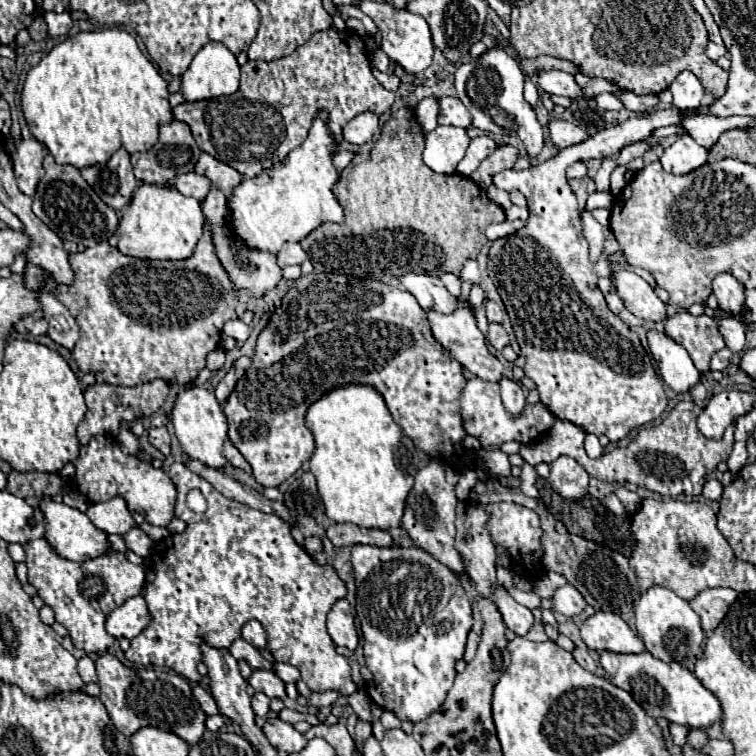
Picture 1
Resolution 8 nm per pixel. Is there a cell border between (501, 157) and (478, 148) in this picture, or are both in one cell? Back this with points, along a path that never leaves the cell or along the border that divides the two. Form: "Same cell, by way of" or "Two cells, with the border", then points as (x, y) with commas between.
Two cells, with the border (469, 178), (469, 175), (479, 167), (481, 161), (485, 157), (489, 157), (499, 146)

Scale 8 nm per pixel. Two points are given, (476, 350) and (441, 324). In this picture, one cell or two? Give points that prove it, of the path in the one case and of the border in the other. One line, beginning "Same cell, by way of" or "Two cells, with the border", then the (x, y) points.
Same cell, by way of (468, 346)

